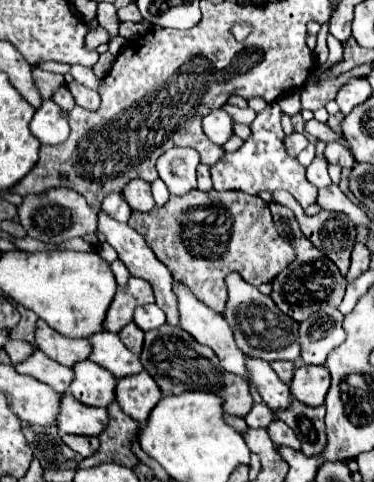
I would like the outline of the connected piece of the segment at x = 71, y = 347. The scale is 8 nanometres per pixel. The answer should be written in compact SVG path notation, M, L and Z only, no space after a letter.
M38 320L38 328L36 328L36 342L38 348L52 360L74 368L74 364L78 364L80 360L88 360L90 352L92 352L92 344L90 340L72 340L66 338L58 332L54 332L48 324L44 324L42 320Z

